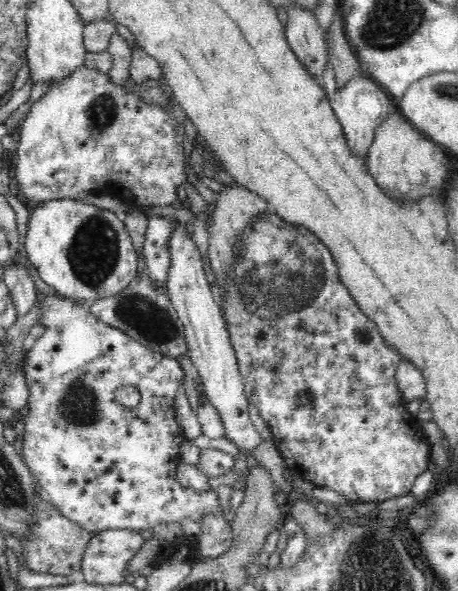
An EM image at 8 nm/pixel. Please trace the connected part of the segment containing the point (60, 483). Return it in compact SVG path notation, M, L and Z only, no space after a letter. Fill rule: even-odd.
M37 291L37 299L43 296L44 305L46 305L45 318L41 321L45 326L45 332L41 337L37 338L34 343L30 344L30 348L24 351L25 358L23 364L27 384L31 388L31 397L29 397L29 413L25 418L24 425L24 441L22 458L25 465L30 471L32 479L35 481L34 487L43 492L67 518L75 520L81 524L83 528L89 531L100 532L103 530L133 530L151 529L159 523L181 522L183 519L192 519L200 523L200 517L205 512L212 512L217 508L220 509L218 494L214 491L195 492L189 487L183 487L177 481L176 471L179 462L179 445L184 441L184 432L181 426L176 422L174 412L174 399L179 384L183 382L184 372L177 359L163 354L163 352L153 350L153 348L145 346L144 343L133 339L121 328L113 326L113 324L105 323L92 315L87 305L81 306L72 302L69 298L55 296L55 294L45 294L45 292ZM123 384L133 384L139 388L141 392L140 402L137 407L127 409L122 405L114 402L113 392Z

